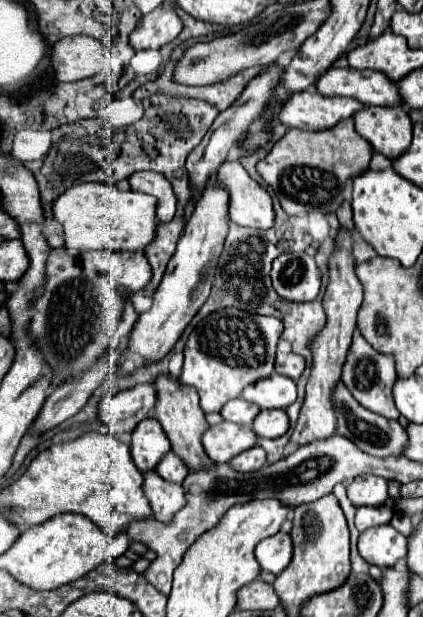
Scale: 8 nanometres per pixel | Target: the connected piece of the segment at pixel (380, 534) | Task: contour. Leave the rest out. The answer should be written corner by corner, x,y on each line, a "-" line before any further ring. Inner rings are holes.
390,524
370,528
360,534
358,552
368,564
376,564
380,568
394,566
406,556
406,536

